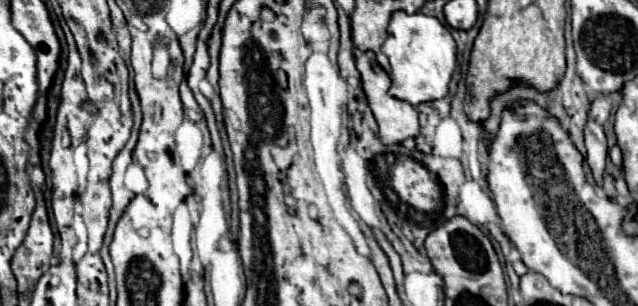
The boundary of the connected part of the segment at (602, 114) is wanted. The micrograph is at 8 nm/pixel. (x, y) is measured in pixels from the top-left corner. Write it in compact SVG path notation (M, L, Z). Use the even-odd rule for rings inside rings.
M596 95L590 101L590 109L588 109L588 117L594 119L596 123L604 123L610 117L610 101L606 95Z

